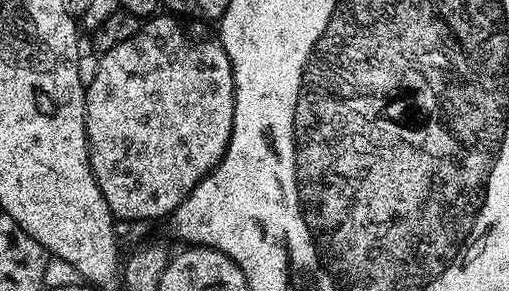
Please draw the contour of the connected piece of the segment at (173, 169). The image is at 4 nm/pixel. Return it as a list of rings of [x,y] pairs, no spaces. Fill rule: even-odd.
[[[153,16],[144,23],[145,26],[134,38],[125,38],[117,42],[105,55],[97,58],[95,76],[85,87],[85,131],[89,141],[89,163],[93,169],[95,180],[103,192],[114,219],[130,218],[133,222],[141,222],[144,218],[161,218],[172,215],[179,203],[189,197],[192,190],[218,166],[226,157],[229,148],[229,136],[235,130],[235,72],[229,63],[226,47],[220,41],[209,38],[196,38],[182,19],[177,16]]]

